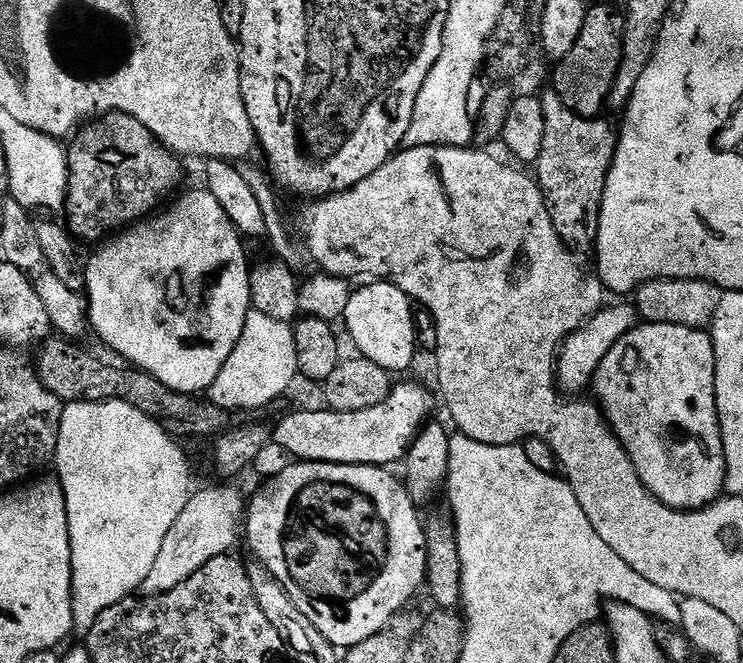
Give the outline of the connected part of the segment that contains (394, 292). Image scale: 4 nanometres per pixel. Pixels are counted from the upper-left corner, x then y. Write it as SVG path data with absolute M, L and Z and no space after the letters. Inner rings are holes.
M368 282L365 288L360 288L351 293L348 305L342 317L342 324L348 327L348 336L356 343L356 348L361 357L378 366L382 366L387 372L399 374L404 372L412 364L412 359L418 353L416 343L416 323L412 317L413 301L394 283L391 282Z

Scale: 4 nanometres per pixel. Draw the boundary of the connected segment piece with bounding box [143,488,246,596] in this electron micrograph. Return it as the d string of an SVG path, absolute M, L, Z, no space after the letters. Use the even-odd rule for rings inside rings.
M204 488L189 496L188 504L178 514L178 522L170 526L170 534L162 542L162 550L158 550L158 558L146 574L143 591L150 596L159 592L174 590L178 582L186 582L194 570L202 570L210 558L227 556L236 544L236 531L241 531L242 517L246 512L246 496L236 488Z

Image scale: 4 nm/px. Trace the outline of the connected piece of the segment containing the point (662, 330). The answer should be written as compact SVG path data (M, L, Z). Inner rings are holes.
M641 322L602 358L592 379L591 391L612 433L622 442L638 478L667 508L692 512L721 499L727 476L723 436L715 402L715 352L705 329Z

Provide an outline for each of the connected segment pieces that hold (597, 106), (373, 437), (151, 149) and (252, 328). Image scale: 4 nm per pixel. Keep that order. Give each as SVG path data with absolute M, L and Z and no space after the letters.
M593 3L586 14L582 34L578 34L578 42L574 42L574 50L558 61L555 65L556 73L552 76L551 87L574 114L596 118L603 113L600 111L605 111L618 66L622 62L623 41L623 11L615 12L608 4Z
M399 381L385 403L369 410L335 412L321 408L294 412L273 427L272 440L300 462L390 466L407 455L415 436L431 417L433 406L433 396L422 385Z
M112 110L93 119L72 142L72 148L70 144L66 152L66 224L80 238L103 237L153 215L169 199L167 196L179 186L184 176L181 157L150 134L150 130L146 130L138 118L125 112Z
M253 310L248 313L242 338L234 346L234 354L226 358L222 374L214 378L210 389L212 403L233 410L264 408L272 404L297 379L297 348L293 338L293 327L272 317L271 311Z

